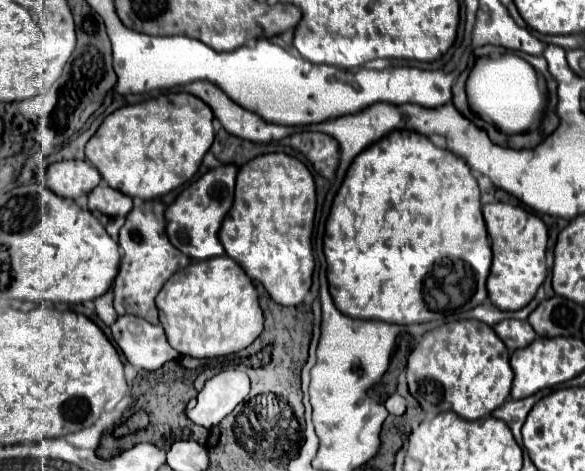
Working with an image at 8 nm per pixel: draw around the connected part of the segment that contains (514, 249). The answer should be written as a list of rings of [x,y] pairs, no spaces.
[[[484,204],[484,220],[492,236],[492,270],[488,276],[488,298],[502,310],[520,310],[534,296],[546,278],[546,244],[548,228],[536,216],[512,204]]]

